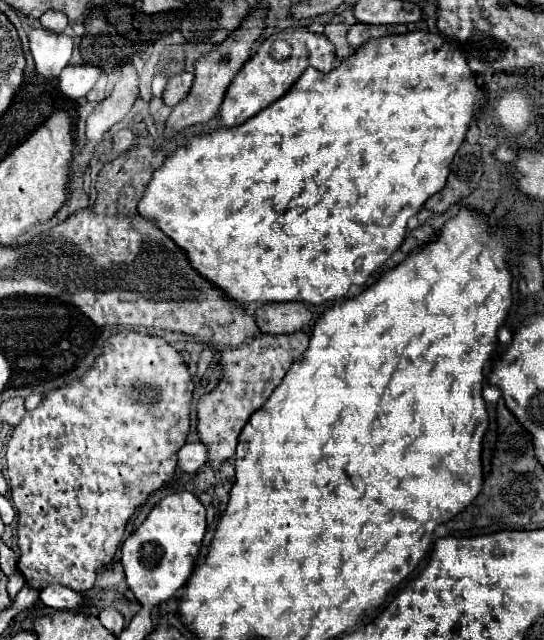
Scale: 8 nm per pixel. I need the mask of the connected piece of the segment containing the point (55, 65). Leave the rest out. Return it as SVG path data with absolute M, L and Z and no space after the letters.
M32 29L28 33L28 41L36 71L42 77L58 77L60 71L70 63L72 39L68 35L52 33L46 29Z

